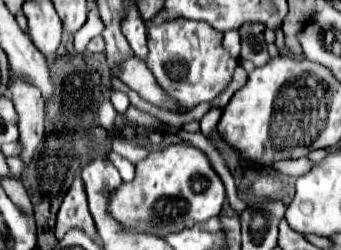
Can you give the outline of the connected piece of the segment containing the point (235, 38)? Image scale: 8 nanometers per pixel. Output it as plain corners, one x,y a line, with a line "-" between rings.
237,30
224,32
222,45
229,51
232,57
238,59
241,51
241,38

